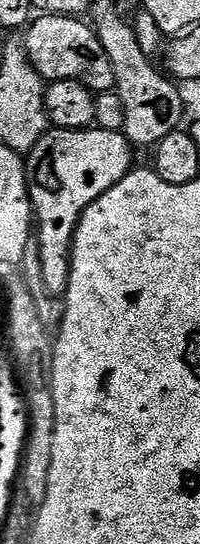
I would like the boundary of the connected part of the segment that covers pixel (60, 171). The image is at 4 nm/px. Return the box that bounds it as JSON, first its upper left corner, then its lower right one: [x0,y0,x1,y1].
[25,130,134,297]

